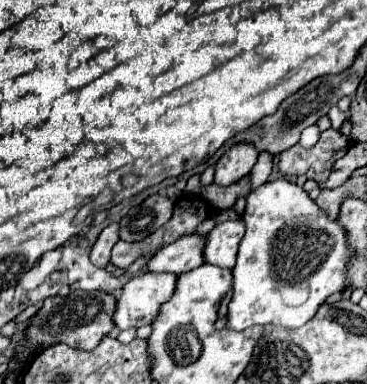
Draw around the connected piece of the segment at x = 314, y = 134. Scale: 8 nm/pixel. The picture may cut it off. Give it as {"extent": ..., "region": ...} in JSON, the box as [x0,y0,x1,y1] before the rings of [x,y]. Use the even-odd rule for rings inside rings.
{"extent":[299,125,319,149],"region":[[[311,125],[311,127],[307,127],[305,131],[303,131],[303,135],[301,135],[301,141],[299,141],[299,145],[301,147],[305,147],[305,149],[309,149],[309,147],[313,147],[315,143],[317,143],[317,139],[319,139],[319,129],[317,129],[317,125]]]}

